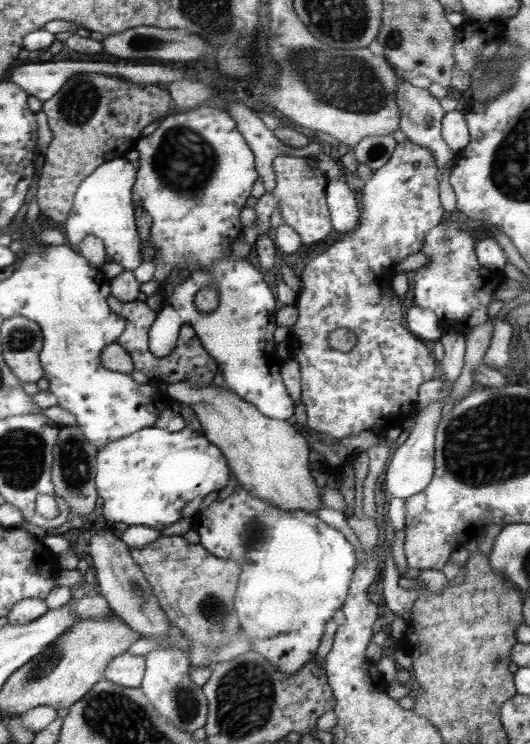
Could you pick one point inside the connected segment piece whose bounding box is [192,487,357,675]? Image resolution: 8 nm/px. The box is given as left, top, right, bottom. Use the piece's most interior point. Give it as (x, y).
(297, 570)

